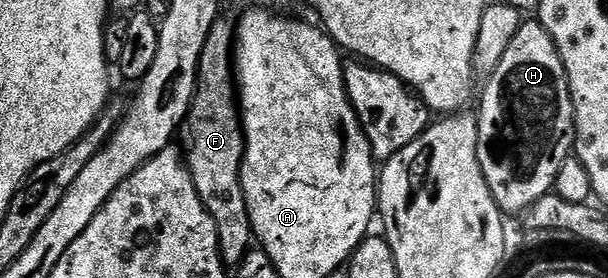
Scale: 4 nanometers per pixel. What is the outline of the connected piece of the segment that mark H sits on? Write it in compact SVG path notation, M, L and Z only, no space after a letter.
M524 20L520 24L517 35L513 35L513 43L509 43L509 51L505 51L501 63L482 88L483 98L477 108L477 159L481 163L485 183L489 183L489 191L504 214L526 214L537 199L554 190L557 171L561 171L575 147L575 108L567 72L553 39L538 20Z

